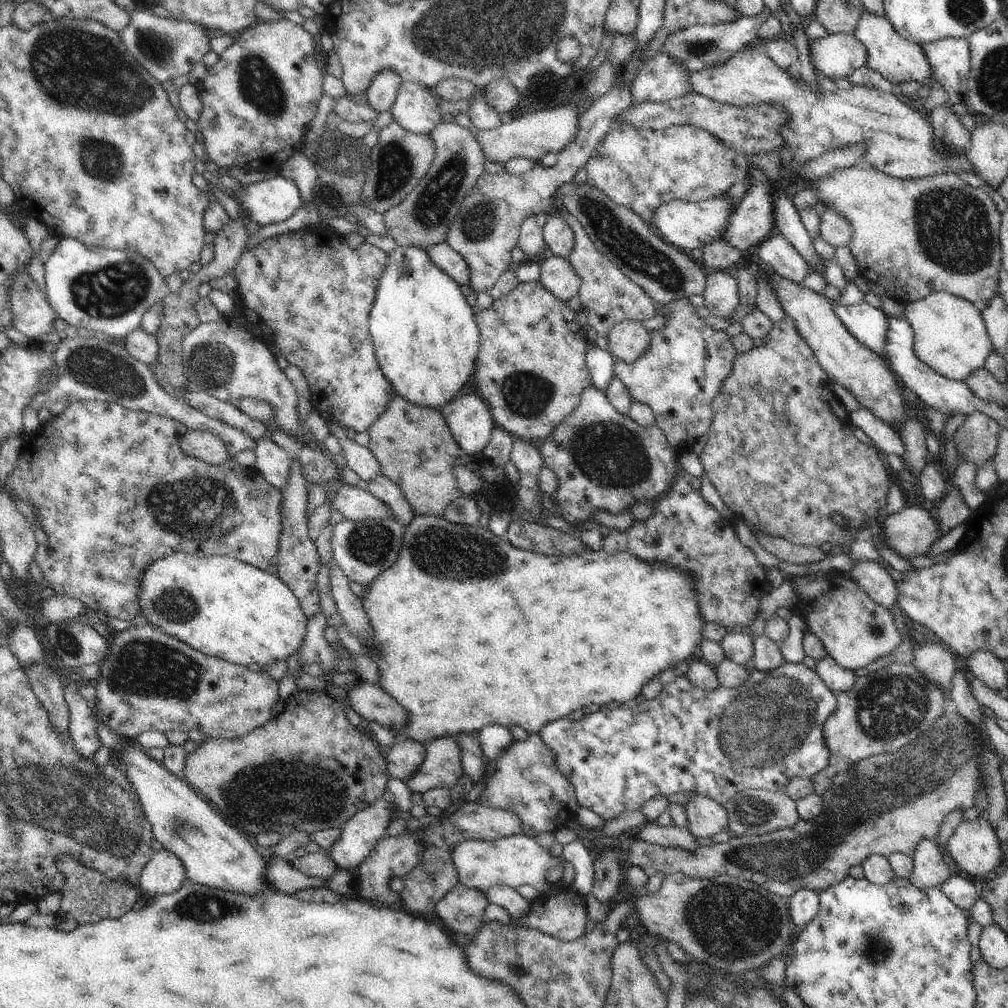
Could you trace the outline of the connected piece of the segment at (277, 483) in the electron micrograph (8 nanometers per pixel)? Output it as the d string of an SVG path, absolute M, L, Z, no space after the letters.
M266 436L257 444L255 454L255 468L272 486L283 489L288 484L291 473L291 457L288 452Z

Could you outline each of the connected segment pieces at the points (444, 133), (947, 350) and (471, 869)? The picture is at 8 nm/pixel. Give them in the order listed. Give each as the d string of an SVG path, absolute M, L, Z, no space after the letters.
M456 121L452 123L440 123L429 134L435 144L435 155L430 165L430 170L418 181L418 184L410 191L410 194L398 206L391 208L383 214L387 234L394 238L395 242L403 247L418 247L423 251L431 246L444 243L448 231L459 214L462 201L469 196L476 186L478 178L485 172L486 162L482 147L475 139L475 133L461 128Z
M936 291L924 298L905 304L906 320L913 328L913 351L915 355L932 370L946 378L963 381L970 374L985 368L985 362L993 351L986 323L983 319L983 312L976 309L966 299L954 296L946 291Z
M526 835L511 836L497 841L470 839L459 842L452 849L451 859L456 867L459 882L484 893L494 885L516 890L522 885L532 885L542 894L550 888L546 881L546 870L553 865L559 866L562 862L559 849L544 849Z

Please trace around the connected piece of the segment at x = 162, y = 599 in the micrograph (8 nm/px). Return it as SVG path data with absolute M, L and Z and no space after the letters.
M172 553L161 558L149 568L146 567L141 574L141 589L137 592L137 599L141 606L139 615L146 616L148 623L166 634L205 655L245 667L258 664L264 671L275 660L286 661L289 656L298 653L308 633L308 619L303 613L301 602L280 577L228 555L202 557L192 553Z

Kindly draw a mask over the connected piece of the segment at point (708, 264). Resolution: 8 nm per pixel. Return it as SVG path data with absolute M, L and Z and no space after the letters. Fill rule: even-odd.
M718 239L702 248L704 259L700 263L708 272L735 270L736 264L742 262L742 251L734 248L726 240Z

